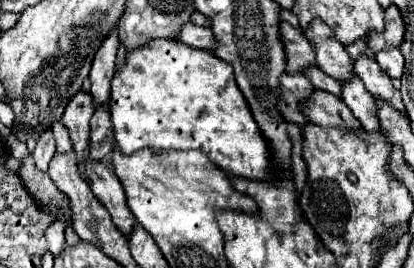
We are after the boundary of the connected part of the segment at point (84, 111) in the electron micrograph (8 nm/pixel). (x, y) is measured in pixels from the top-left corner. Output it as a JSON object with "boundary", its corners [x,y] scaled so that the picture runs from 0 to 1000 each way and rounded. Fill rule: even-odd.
{"boundary":[[[186,343],[186,358],[162,388],[157,425],[147,440],[147,463],[167,485],[171,530],[176,530],[176,567],[186,575],[186,612],[196,657],[210,672],[205,649],[205,590],[200,567],[210,552],[215,522],[215,448],[225,433],[225,388],[220,388],[220,351],[215,343]]]}

